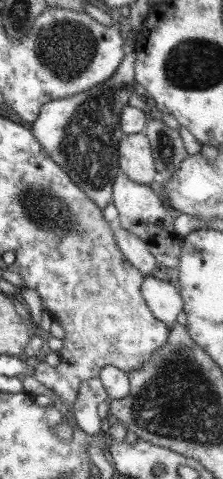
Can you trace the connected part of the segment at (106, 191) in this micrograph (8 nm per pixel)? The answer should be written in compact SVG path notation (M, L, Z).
M125 40L125 43L123 61L107 81L72 97L45 103L30 129L41 148L49 153L50 159L102 210L112 203L113 181L123 173L118 150L126 133L120 130L120 116L128 105L130 95L136 91L137 52L133 51L129 42Z

